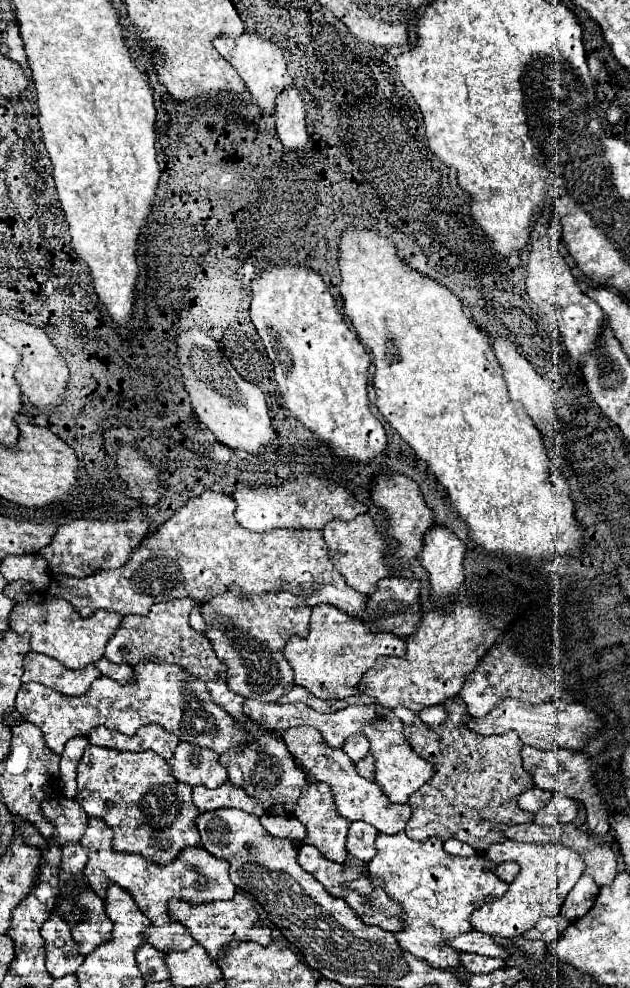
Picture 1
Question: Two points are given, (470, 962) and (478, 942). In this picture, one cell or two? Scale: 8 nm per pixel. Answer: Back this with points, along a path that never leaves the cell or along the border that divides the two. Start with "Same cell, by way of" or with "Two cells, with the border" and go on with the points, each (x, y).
Two cells, with the border (462, 953), (482, 954), (483, 956), (490, 956), (491, 958), (500, 958), (501, 960), (505, 961)

